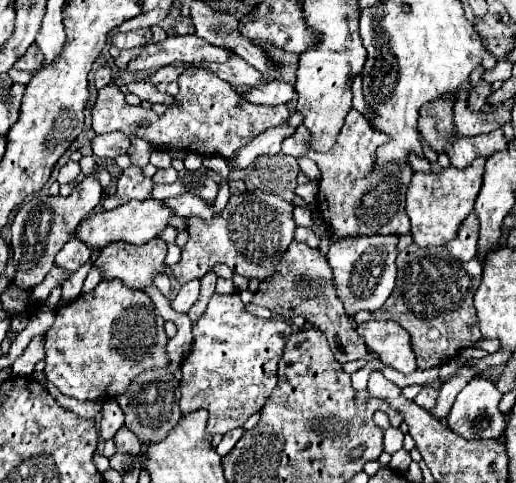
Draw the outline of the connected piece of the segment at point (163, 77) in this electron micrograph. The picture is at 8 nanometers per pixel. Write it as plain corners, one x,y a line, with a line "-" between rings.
184,64
184,66
166,66
166,68
160,68
154,76
148,78
148,82
152,82
152,84
174,82
174,80
178,80
178,76
180,76
186,68
190,68
190,66
196,66
196,64

